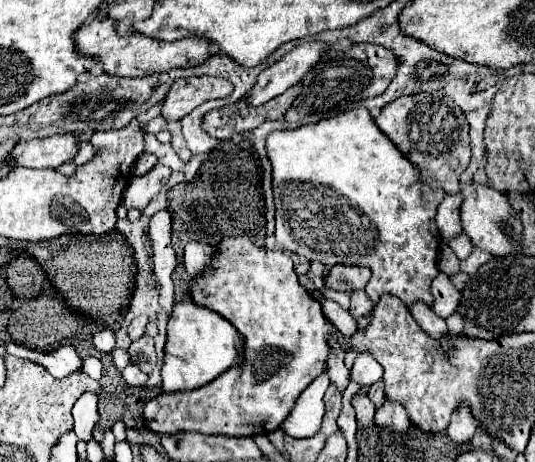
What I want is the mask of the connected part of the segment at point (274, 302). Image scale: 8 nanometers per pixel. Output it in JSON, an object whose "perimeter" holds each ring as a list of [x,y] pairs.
{"perimeter":[[[228,237],[228,239],[222,239],[218,243],[218,253],[212,257],[210,267],[204,269],[204,273],[200,273],[198,277],[194,277],[194,281],[190,281],[190,295],[192,295],[192,301],[198,307],[206,307],[206,309],[216,311],[220,317],[224,317],[226,321],[230,321],[234,325],[234,329],[238,329],[240,335],[244,335],[244,361],[238,367],[232,367],[226,373],[222,373],[220,377],[216,377],[210,385],[198,387],[194,391],[180,391],[180,393],[170,393],[170,395],[158,395],[158,397],[154,397],[142,409],[144,411],[144,427],[150,429],[150,431],[154,431],[154,433],[158,433],[158,435],[176,435],[180,431],[196,431],[196,433],[204,433],[204,435],[234,435],[234,437],[252,437],[252,435],[258,435],[258,433],[270,433],[270,431],[278,429],[282,425],[282,421],[288,417],[290,409],[294,407],[298,395],[326,369],[326,357],[330,353],[328,333],[330,333],[330,327],[334,327],[324,317],[320,303],[298,283],[298,277],[294,273],[294,263],[292,263],[290,255],[284,253],[284,251],[280,251],[280,249],[256,247],[248,237]]]}

